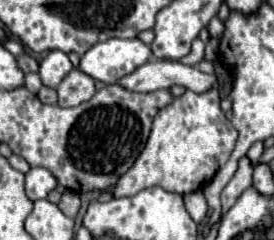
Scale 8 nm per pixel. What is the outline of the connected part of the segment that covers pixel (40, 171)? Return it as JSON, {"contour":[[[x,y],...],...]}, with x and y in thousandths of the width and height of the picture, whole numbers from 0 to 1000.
{"contour":[[[113,700],[91,725],[91,800],[113,833],[172,825],[172,808],[201,783],[208,783],[208,742],[172,700]]]}

